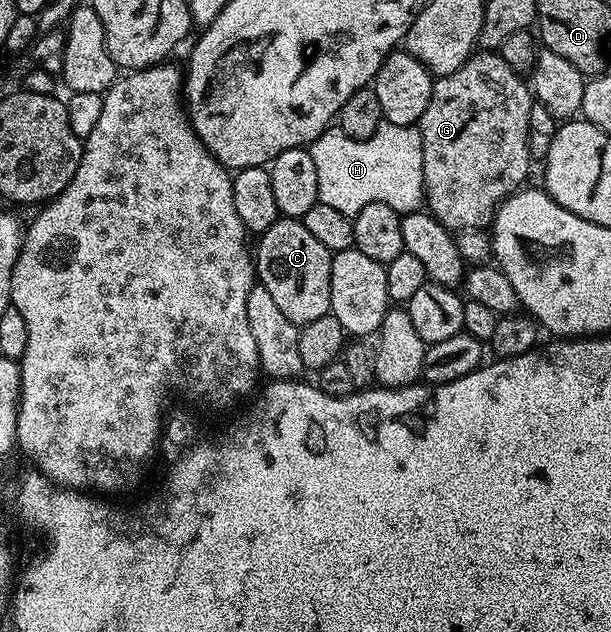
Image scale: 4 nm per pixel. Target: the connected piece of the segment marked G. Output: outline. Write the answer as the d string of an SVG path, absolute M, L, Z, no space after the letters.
M496 50L477 51L454 74L446 74L433 83L430 106L422 114L418 131L422 138L426 208L445 228L487 229L501 202L527 181L524 179L532 160L528 149L528 119L533 103L529 81L515 72Z

